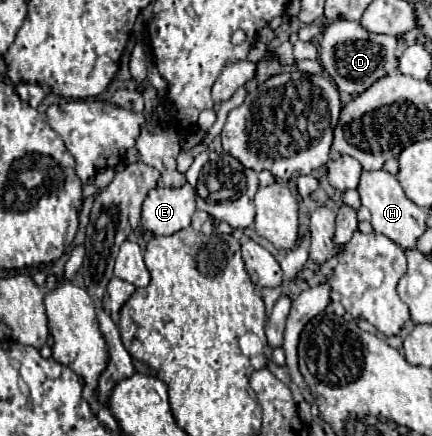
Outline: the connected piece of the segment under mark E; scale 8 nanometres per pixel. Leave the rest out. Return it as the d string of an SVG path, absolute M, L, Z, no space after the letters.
M186 183L182 189L152 189L148 191L142 203L142 229L150 231L152 235L170 235L178 229L190 225L190 217L196 211L196 197L194 189Z

